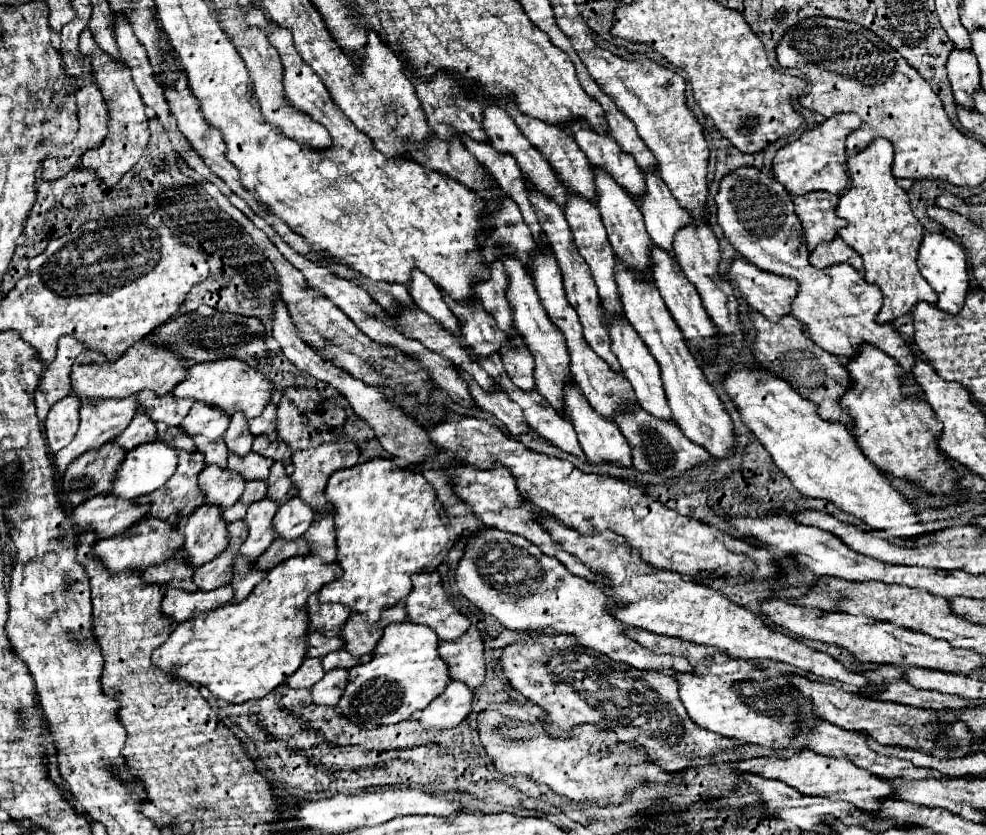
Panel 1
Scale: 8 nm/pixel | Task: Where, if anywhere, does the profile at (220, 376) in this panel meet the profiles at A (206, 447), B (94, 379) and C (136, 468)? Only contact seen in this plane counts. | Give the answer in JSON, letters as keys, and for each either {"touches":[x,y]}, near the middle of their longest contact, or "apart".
{"A":"apart","B":{"touches":[182,379]},"C":"apart"}

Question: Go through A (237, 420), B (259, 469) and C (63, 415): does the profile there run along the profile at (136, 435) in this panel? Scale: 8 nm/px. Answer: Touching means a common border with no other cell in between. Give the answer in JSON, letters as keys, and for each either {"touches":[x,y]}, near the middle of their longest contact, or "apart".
{"A":"apart","B":"apart","C":"apart"}

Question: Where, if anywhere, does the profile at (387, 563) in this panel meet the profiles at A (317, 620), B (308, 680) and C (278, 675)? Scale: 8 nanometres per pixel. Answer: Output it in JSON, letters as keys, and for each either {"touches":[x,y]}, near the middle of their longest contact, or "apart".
{"A":{"touches":[334,602]},"B":"apart","C":{"touches":[335,579]}}

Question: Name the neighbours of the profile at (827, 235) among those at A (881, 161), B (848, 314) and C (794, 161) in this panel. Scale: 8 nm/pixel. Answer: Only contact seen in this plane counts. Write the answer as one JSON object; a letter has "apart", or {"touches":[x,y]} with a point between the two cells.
{"A":{"touches":[839,217]},"B":{"touches":[800,224]},"C":{"touches":[816,190]}}

